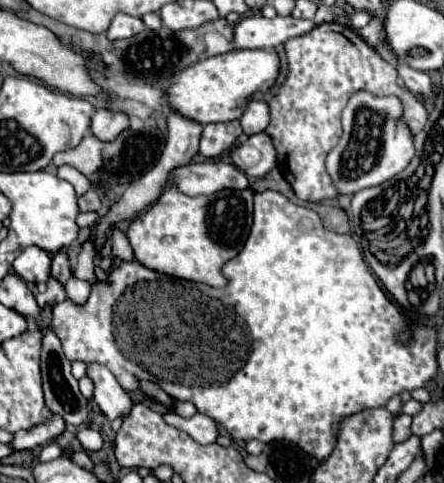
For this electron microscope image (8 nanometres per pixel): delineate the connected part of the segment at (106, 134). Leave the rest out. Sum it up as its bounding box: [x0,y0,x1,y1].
[92,109,128,141]

